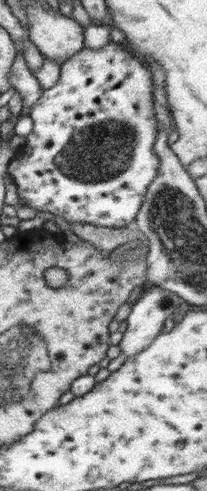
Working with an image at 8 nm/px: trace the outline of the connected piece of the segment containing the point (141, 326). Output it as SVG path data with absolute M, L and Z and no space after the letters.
M156 285L138 299L127 318L127 328L123 332L119 347L126 358L143 351L162 332L166 318L182 304L176 293Z

